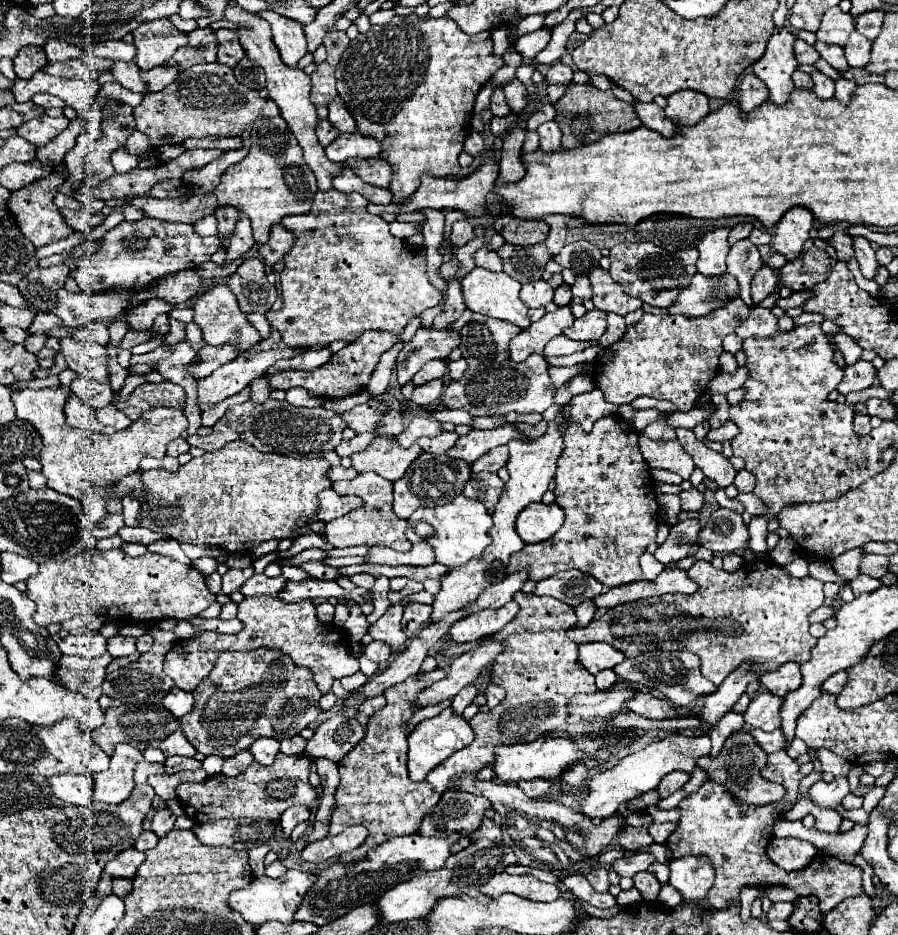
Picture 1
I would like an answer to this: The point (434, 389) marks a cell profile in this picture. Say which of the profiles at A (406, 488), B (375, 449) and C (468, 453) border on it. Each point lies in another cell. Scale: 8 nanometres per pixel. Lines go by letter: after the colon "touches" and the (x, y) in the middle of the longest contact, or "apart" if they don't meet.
A: apart
B: apart
C: apart

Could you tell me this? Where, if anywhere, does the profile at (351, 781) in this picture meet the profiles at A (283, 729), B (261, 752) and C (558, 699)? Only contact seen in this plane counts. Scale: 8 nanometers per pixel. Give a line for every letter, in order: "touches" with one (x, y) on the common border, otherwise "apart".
A: apart
B: apart
C: touches (432, 787)

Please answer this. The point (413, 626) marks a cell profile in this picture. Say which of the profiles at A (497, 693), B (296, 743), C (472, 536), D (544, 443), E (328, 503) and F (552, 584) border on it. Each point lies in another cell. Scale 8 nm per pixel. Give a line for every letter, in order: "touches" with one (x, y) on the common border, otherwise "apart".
A: apart
B: apart
C: apart
D: touches (430, 613)
E: apart
F: apart

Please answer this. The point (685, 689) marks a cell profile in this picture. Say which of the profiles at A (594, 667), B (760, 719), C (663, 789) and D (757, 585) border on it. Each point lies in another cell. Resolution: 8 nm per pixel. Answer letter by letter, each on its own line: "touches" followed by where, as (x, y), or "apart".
A: touches (619, 663)
B: apart
C: apart
D: touches (679, 650)

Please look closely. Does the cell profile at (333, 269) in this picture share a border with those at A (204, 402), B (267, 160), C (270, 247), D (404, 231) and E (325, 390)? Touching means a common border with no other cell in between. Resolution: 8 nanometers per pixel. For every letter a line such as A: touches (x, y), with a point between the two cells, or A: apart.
A: touches (282, 339)
B: touches (302, 213)
C: touches (294, 239)
D: touches (393, 234)
E: touches (375, 329)

